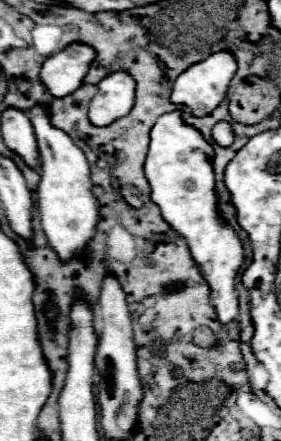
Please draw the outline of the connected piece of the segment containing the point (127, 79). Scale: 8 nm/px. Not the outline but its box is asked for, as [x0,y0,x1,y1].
[88,71,134,127]

